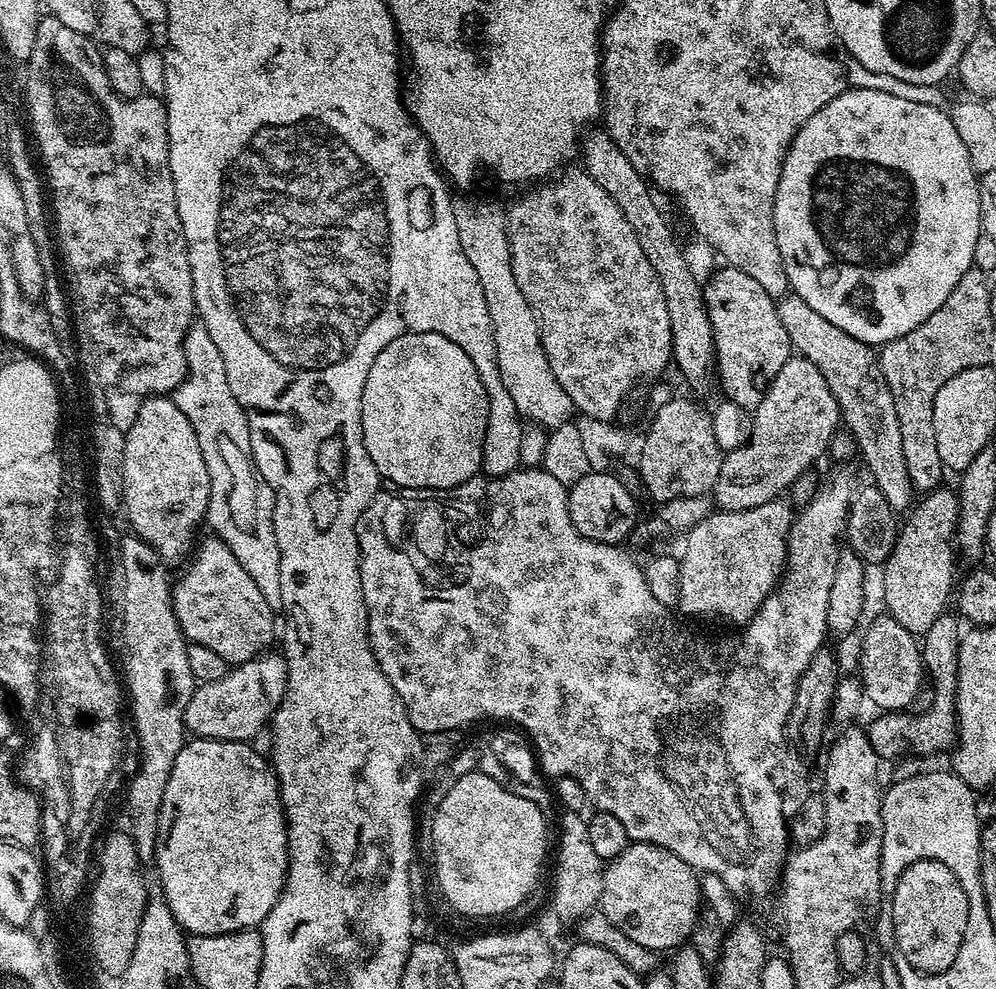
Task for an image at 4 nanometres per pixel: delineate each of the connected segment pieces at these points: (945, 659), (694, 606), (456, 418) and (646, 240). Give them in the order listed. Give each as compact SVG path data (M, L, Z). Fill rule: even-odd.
M945 612L939 616L926 635L922 637L921 656L923 658L925 671L928 675L929 683L932 682L932 700L926 710L916 718L909 718L909 713L881 713L873 720L871 726L867 727L868 737L871 746L882 760L894 758L909 749L920 754L934 754L942 750L949 751L959 735L959 728L956 722L956 694L957 694L957 668L958 668L958 650L960 649L960 629L955 618L950 612Z
M777 498L754 510L734 510L709 512L702 522L689 528L684 540L684 553L679 553L680 591L679 611L688 616L697 616L700 620L717 620L720 624L743 626L752 619L762 602L777 587L784 573L784 561L788 558L788 531L792 529L794 508L787 504L787 499Z
M407 332L375 358L363 387L363 442L381 479L412 490L448 490L472 479L483 467L489 398L470 356L437 332Z
M606 132L592 134L581 141L580 159L582 158L583 171L586 171L606 194L617 203L618 208L626 217L626 222L630 223L631 229L637 235L638 246L642 249L642 254L646 254L646 259L650 266L654 266L654 274L662 286L662 298L666 298L666 314L670 314L670 334L672 335L672 360L674 368L681 372L688 379L688 384L696 392L704 392L708 387L713 387L714 361L716 358L716 347L714 346L714 334L710 326L708 311L704 305L704 289L701 281L696 281L696 276L692 273L692 268L688 265L688 260L684 257L684 252L680 248L671 228L668 226L659 206L656 204L650 191L650 186L644 176L638 174L637 168L632 166L630 160L626 158L618 146L608 136Z

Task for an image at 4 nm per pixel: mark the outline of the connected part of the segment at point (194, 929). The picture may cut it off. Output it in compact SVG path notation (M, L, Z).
M192 738L185 743L184 749L174 758L174 770L170 770L170 782L166 782L166 794L162 798L160 825L158 834L160 842L156 846L154 861L155 875L160 881L166 902L180 923L185 933L192 936L217 936L231 932L247 932L259 929L264 923L266 914L274 910L274 902L284 889L284 879L288 876L288 820L284 817L284 807L280 801L280 785L276 783L275 775L269 761L264 760L252 749L251 743L243 740L201 740Z

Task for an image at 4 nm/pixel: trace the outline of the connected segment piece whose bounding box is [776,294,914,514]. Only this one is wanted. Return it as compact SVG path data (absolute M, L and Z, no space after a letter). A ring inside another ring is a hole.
M798 295L779 297L776 300L776 309L778 318L782 318L782 326L786 329L795 355L805 356L810 362L814 362L814 366L818 366L818 370L822 370L822 378L826 378L826 386L830 386L830 394L834 394L840 407L843 427L847 435L852 437L855 451L864 459L864 464L872 475L871 483L882 492L894 513L907 513L914 503L914 489L910 482L910 474L906 474L906 458L902 455L902 434L898 434L898 412L894 410L894 398L890 394L890 386L886 386L886 378L880 369L877 349L846 334L846 330L838 330L834 322L810 310L810 306L806 306L806 302L802 302L802 298Z

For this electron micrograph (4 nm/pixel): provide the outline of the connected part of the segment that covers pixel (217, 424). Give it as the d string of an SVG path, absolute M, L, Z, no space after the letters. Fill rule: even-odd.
M194 326L184 339L186 378L178 385L174 399L178 410L190 418L194 434L198 434L198 446L202 446L202 458L206 458L206 470L210 474L210 498L208 499L207 527L230 546L230 554L238 558L242 570L250 574L254 586L266 598L266 606L279 610L282 606L282 562L278 542L274 538L272 507L276 496L270 486L258 474L254 454L250 450L250 426L238 398L226 382L226 366L218 346L202 326Z

